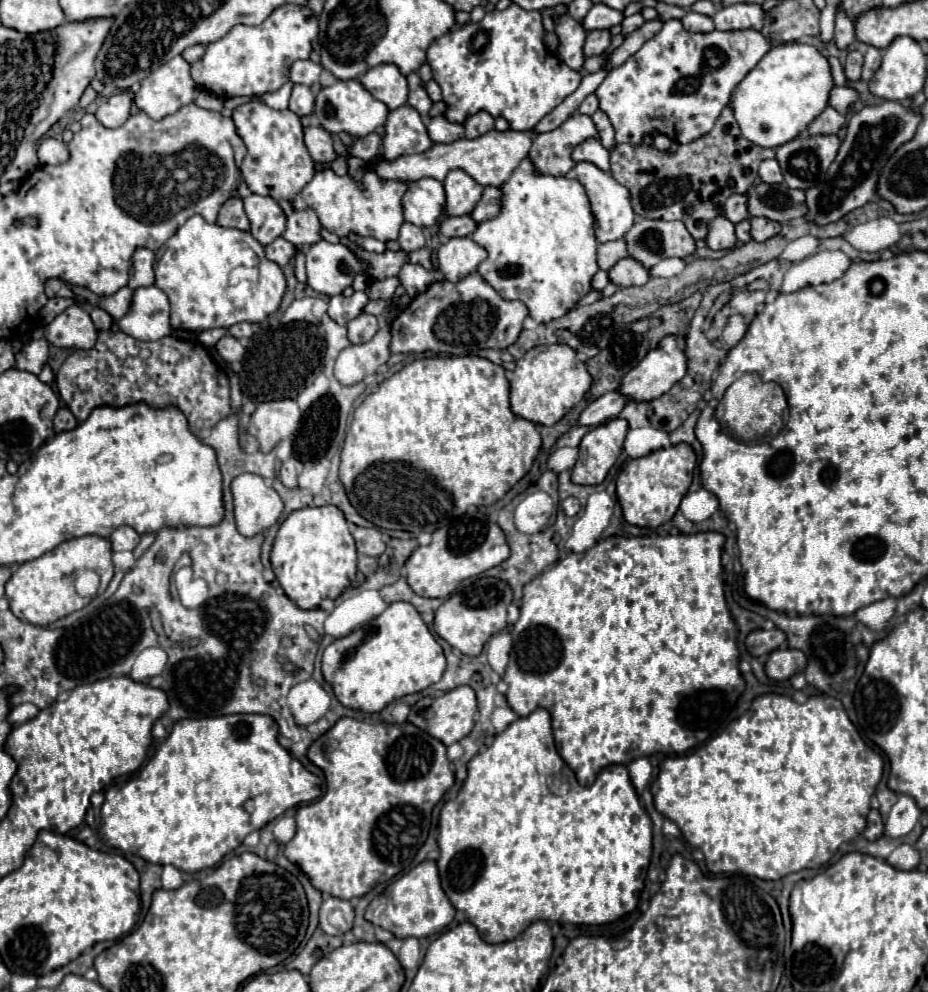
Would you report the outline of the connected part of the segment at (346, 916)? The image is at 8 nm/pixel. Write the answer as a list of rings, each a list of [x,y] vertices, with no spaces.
[[[326,896],[320,908],[320,928],[326,934],[342,936],[354,924],[354,908],[348,900],[340,900],[336,896]]]

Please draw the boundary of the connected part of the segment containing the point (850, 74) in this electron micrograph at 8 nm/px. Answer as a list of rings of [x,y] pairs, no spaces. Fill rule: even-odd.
[[[854,50],[848,54],[846,64],[844,64],[844,74],[848,80],[860,80],[860,72],[862,72],[862,52]]]

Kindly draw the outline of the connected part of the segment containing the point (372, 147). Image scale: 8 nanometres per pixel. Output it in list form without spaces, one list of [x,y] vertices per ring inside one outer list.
[[[372,132],[368,136],[362,136],[356,140],[356,144],[350,148],[350,154],[362,158],[362,160],[372,160],[374,156],[378,156],[380,150],[380,132]]]

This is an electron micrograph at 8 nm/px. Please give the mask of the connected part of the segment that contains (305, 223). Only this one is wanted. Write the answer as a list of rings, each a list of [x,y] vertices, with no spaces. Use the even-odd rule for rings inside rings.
[[[312,208],[296,210],[290,214],[288,224],[286,224],[286,232],[282,236],[288,242],[292,242],[294,246],[310,246],[320,240],[320,236],[318,236],[320,226],[322,224]]]

